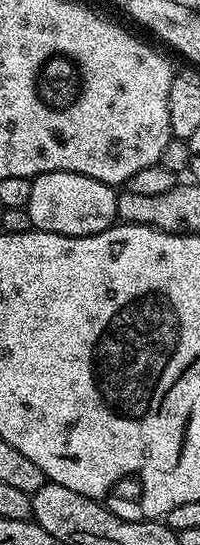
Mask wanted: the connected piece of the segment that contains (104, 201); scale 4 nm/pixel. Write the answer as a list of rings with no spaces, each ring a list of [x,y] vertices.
[[[45,172],[33,177],[30,185],[32,198],[28,198],[25,207],[37,231],[55,232],[61,236],[95,236],[106,228],[114,227],[118,220],[118,192],[111,185],[96,182],[96,178],[75,172]]]

